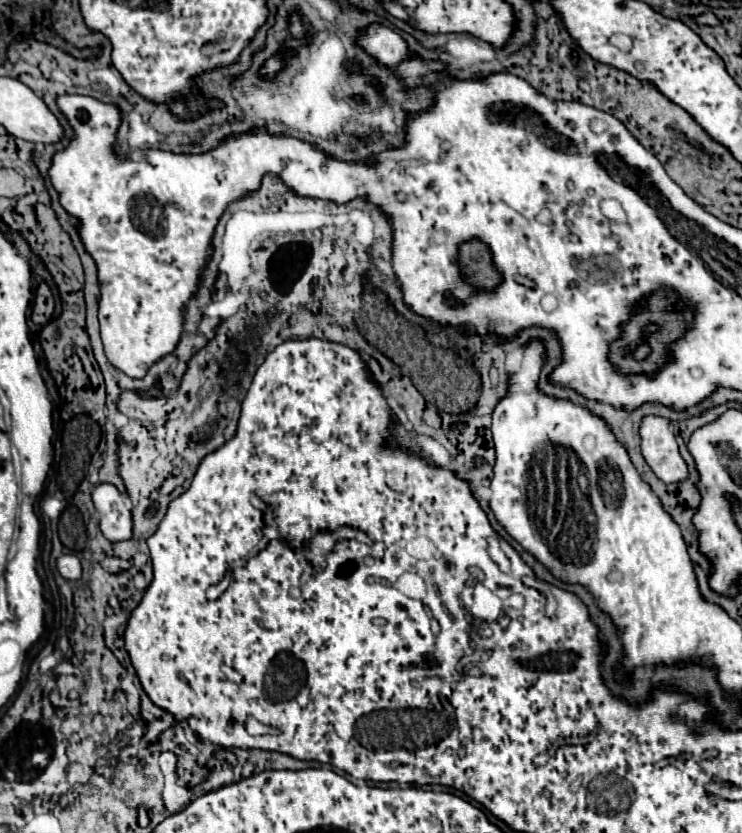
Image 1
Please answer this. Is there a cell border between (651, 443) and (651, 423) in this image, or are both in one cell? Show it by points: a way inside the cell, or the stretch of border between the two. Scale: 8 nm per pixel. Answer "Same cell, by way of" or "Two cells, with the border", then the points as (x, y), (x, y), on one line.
Same cell, by way of (654, 433)

